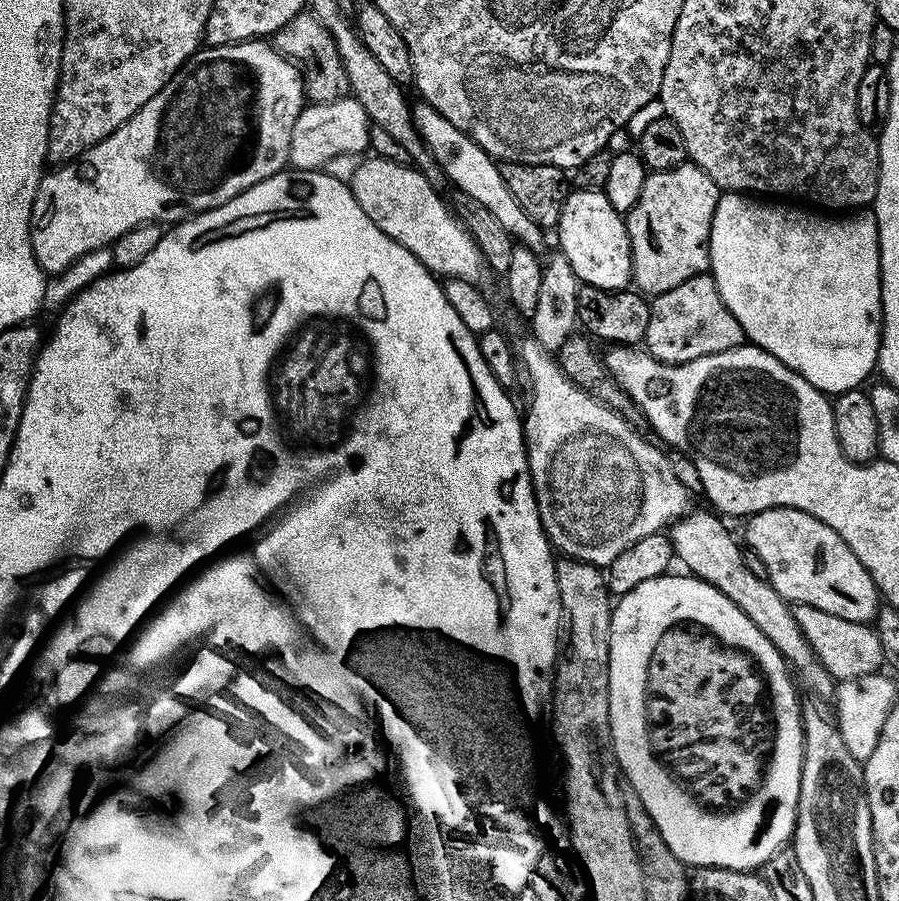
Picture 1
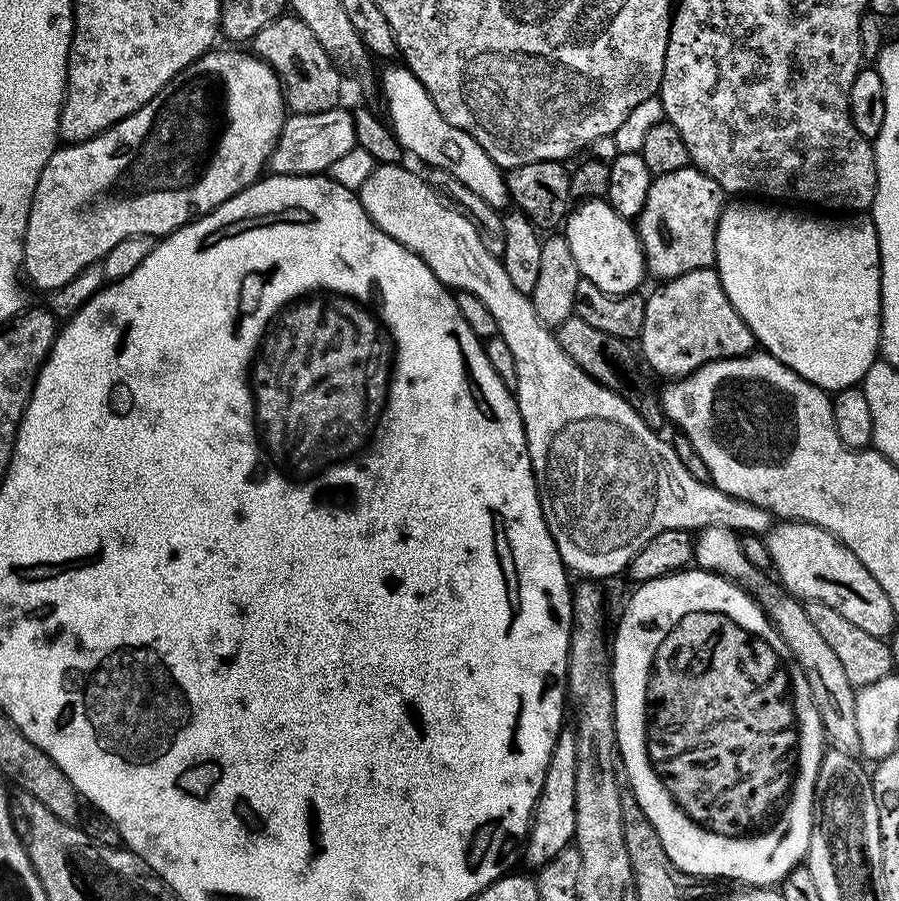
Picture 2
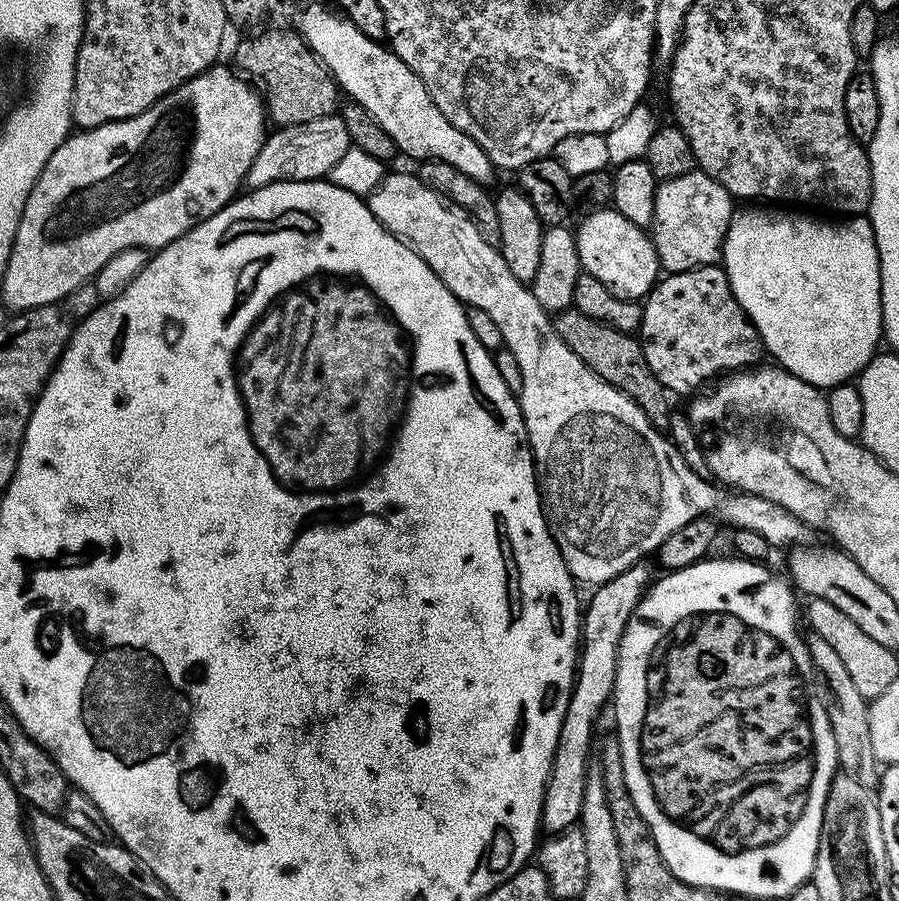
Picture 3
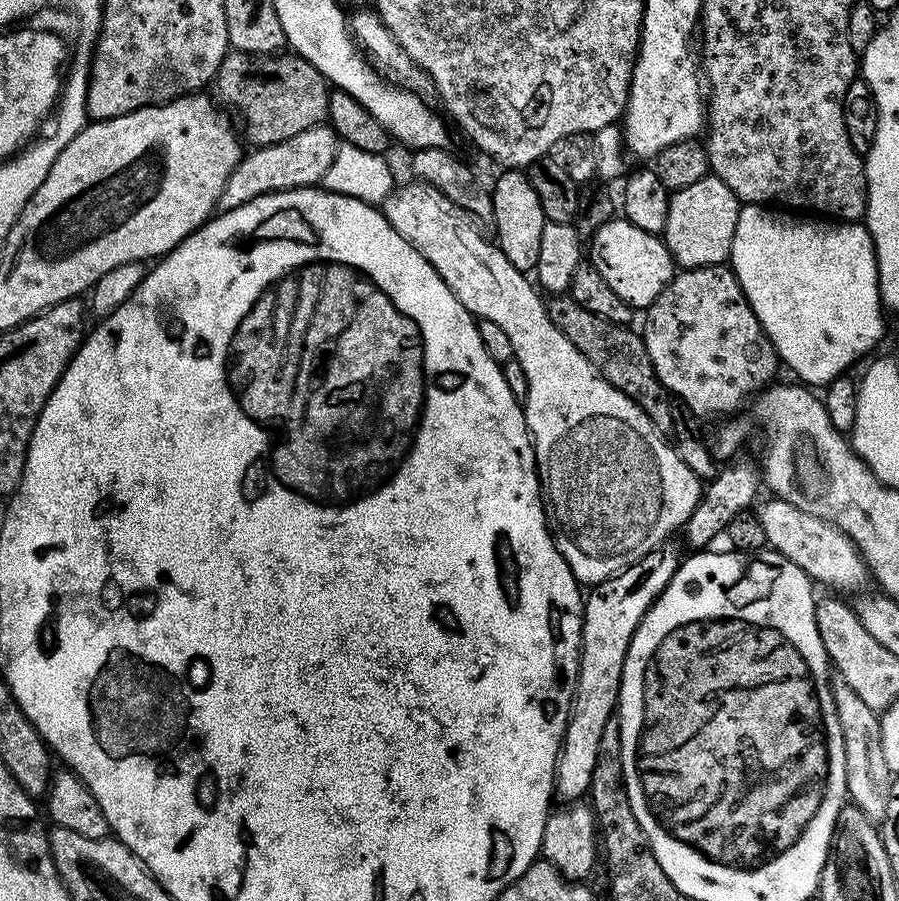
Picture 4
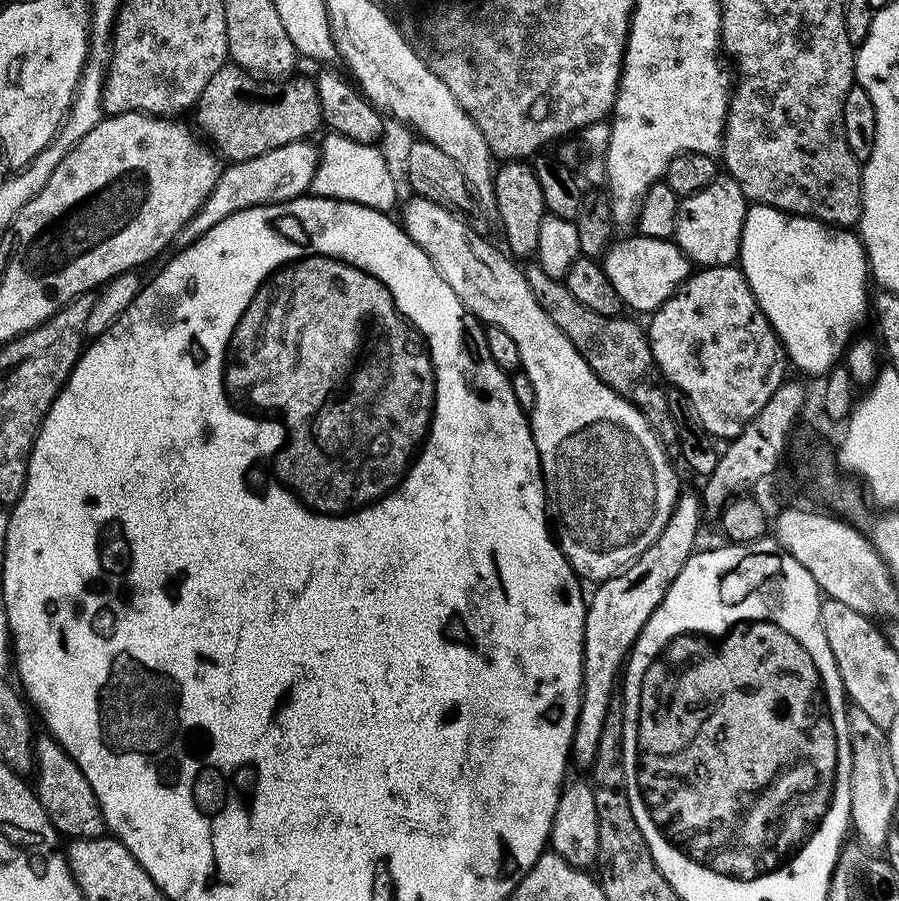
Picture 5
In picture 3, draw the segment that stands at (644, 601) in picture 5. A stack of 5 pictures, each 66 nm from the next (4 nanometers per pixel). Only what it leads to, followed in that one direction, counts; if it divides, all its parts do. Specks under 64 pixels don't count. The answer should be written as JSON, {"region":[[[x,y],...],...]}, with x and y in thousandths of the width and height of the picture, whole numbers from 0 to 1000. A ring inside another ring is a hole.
{"region":[[[713,624],[692,633],[683,642],[679,642],[672,648],[662,654],[663,657],[655,666],[652,666],[652,674],[647,679],[647,718],[643,724],[643,740],[641,752],[636,761],[636,774],[630,784],[630,797],[625,797],[625,810],[621,815],[621,828],[614,842],[614,853],[610,860],[610,871],[605,878],[605,893],[601,900],[603,919],[606,925],[617,926],[637,918],[645,909],[647,899],[647,880],[652,878],[652,859],[656,851],[656,845],[661,839],[661,826],[659,820],[663,817],[663,802],[667,799],[667,789],[672,786],[672,780],[682,776],[685,766],[685,745],[690,734],[690,714],[692,704],[710,673],[710,668],[715,664],[726,647],[725,630],[721,624]]]}

